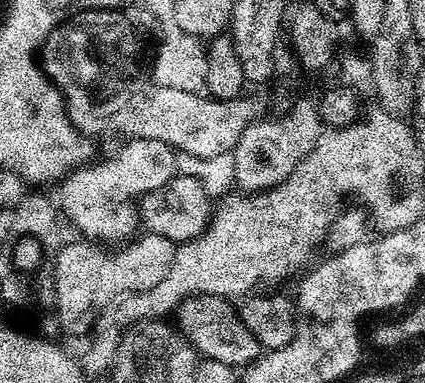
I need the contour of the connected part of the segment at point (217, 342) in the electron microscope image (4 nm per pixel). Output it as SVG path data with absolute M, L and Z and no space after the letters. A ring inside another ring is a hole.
M192 297L182 302L176 310L176 328L186 342L194 348L195 354L208 361L219 361L225 365L245 367L260 356L256 335L244 327L244 319L225 297Z

